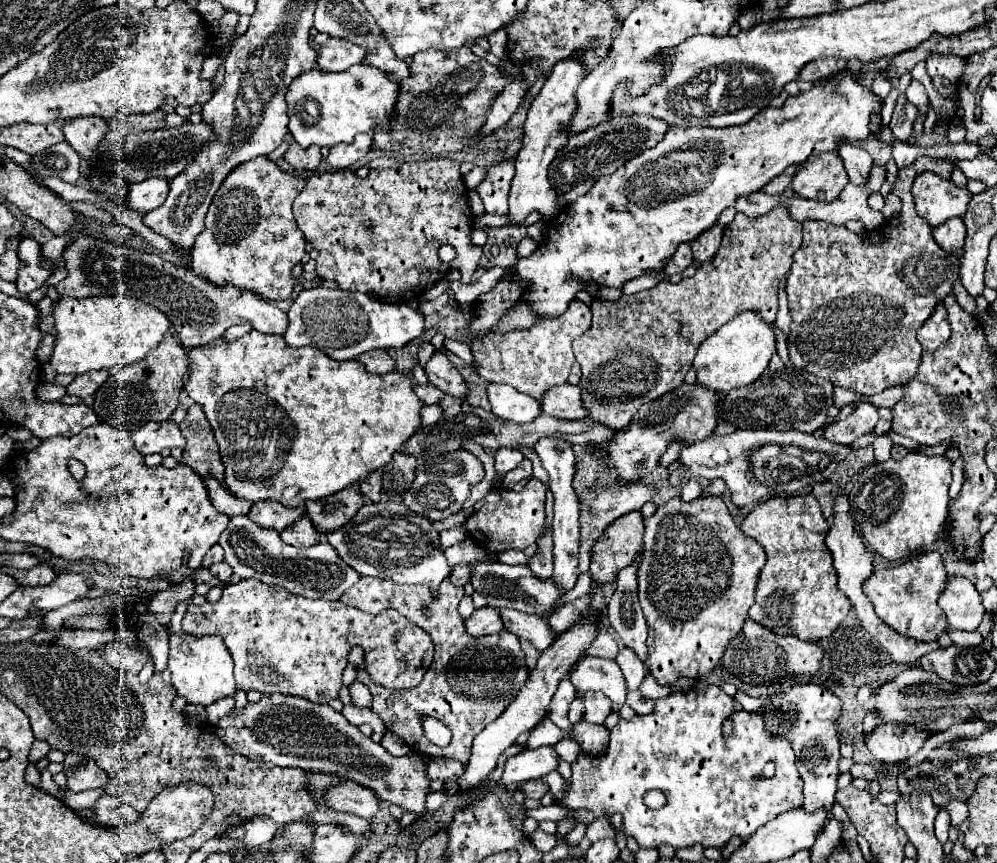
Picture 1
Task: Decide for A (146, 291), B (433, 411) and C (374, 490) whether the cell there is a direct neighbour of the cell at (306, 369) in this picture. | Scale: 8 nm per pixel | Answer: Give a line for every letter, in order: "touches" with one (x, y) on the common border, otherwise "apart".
A: touches (266, 333)
B: touches (421, 417)
C: touches (368, 475)

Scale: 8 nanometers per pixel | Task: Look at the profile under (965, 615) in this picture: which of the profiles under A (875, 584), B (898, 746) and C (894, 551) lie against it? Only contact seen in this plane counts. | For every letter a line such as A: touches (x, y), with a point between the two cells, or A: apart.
A: touches (940, 606)
B: apart
C: apart

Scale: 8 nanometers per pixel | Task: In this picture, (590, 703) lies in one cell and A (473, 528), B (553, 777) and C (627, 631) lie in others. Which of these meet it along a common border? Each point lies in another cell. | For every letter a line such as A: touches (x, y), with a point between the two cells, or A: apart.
A: apart
B: apart
C: apart

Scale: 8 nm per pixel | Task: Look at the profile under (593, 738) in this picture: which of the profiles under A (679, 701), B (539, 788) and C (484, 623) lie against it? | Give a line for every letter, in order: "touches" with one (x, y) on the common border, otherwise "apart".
A: touches (602, 750)
B: apart
C: apart

